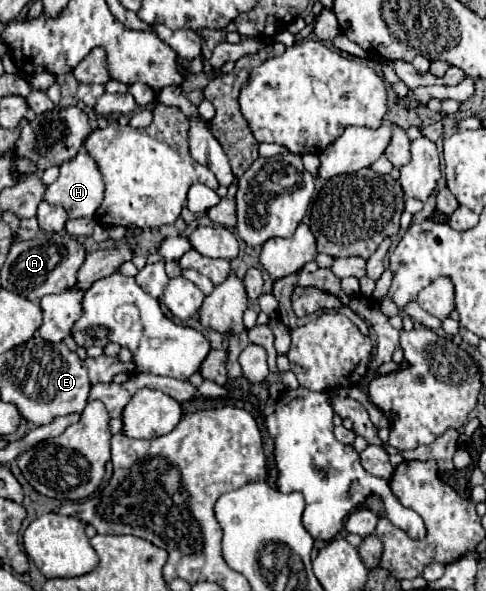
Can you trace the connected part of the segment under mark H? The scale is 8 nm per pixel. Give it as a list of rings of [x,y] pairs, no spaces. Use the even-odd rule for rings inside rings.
[[[80,150],[78,156],[70,162],[64,162],[60,166],[60,176],[58,180],[48,186],[44,200],[54,206],[62,206],[68,212],[68,218],[84,218],[84,216],[94,216],[98,206],[102,204],[104,198],[104,180],[102,174],[92,160],[92,156],[86,150]]]

